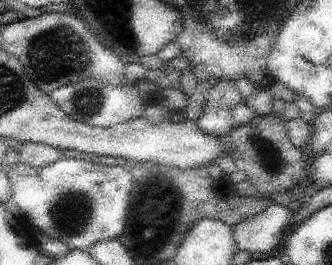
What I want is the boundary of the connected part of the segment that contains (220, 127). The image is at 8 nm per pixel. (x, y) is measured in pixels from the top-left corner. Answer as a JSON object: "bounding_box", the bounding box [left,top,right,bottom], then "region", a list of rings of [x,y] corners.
{"bounding_box":[196,79,243,136],"region":[[[220,79],[209,91],[204,115],[196,120],[201,130],[213,136],[227,136],[237,126],[232,117],[234,108],[243,101],[243,96],[232,80]]]}

